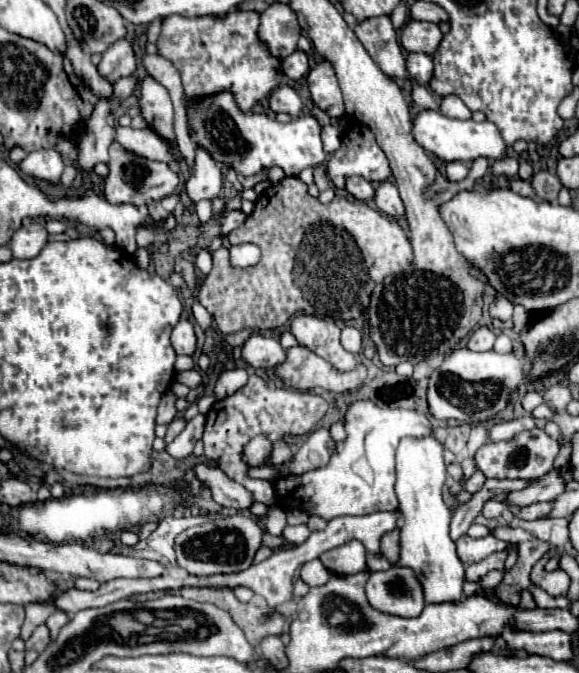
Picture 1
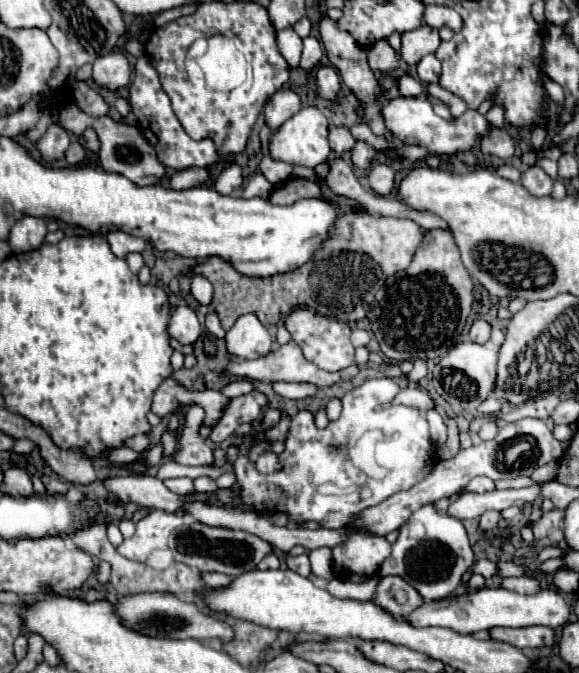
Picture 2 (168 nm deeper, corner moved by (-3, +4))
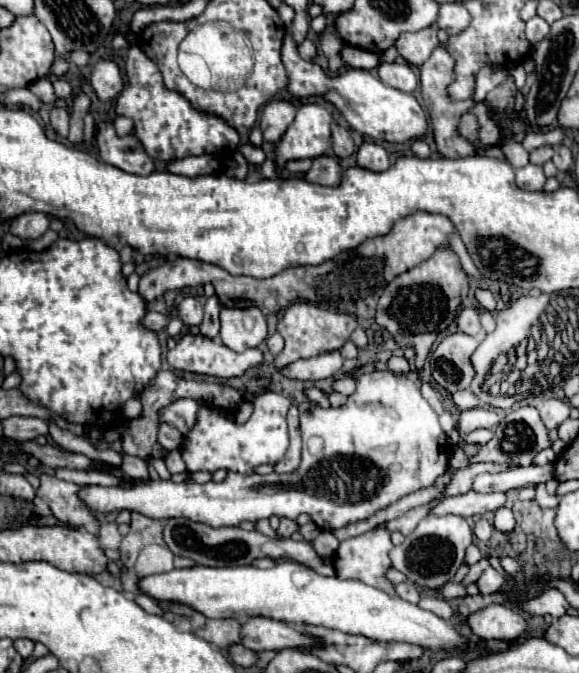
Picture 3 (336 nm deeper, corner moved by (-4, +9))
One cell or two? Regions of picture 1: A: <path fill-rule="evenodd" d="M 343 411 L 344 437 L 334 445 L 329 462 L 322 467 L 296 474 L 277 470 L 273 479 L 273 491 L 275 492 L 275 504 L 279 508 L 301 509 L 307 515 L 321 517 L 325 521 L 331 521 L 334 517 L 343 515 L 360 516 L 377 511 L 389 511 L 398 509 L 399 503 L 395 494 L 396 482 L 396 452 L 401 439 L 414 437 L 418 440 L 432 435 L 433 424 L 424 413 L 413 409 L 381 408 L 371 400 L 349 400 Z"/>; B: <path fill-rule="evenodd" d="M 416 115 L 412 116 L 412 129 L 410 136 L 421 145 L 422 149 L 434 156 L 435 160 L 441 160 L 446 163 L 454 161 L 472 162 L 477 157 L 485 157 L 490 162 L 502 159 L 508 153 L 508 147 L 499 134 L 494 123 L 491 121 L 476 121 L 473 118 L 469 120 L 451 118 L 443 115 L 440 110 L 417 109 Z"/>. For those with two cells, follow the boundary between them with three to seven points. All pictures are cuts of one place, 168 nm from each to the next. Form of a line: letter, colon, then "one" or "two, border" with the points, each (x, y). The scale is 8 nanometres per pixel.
A: one
B: one

